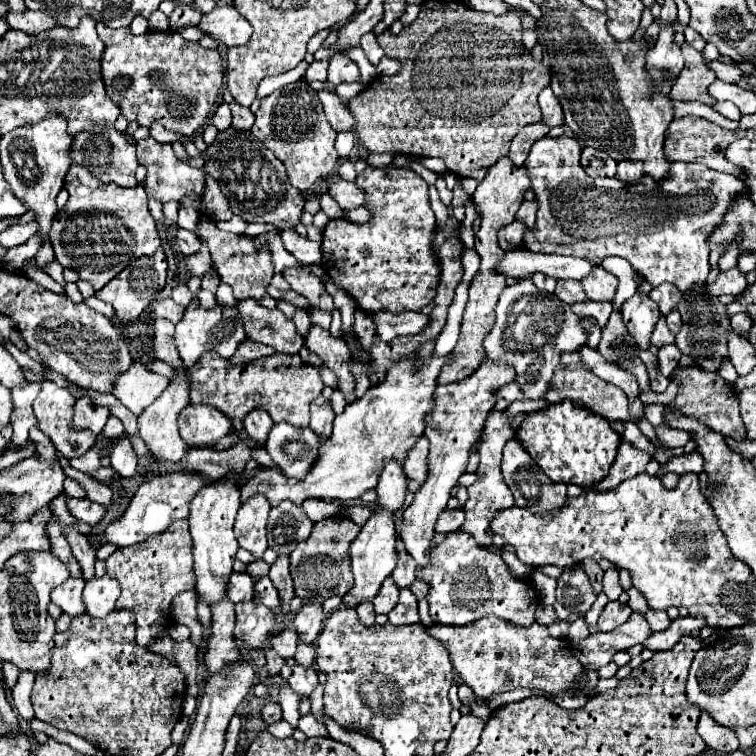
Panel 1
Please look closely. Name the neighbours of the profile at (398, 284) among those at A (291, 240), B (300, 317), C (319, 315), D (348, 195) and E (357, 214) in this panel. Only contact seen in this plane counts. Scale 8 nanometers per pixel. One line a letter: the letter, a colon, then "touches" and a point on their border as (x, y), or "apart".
A: touches (321, 251)
B: apart
C: apart
D: touches (362, 190)
E: touches (357, 222)

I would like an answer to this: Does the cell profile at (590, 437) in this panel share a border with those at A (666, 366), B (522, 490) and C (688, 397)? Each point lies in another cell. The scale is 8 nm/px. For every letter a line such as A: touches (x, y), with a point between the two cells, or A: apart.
A: apart
B: touches (538, 464)
C: apart

